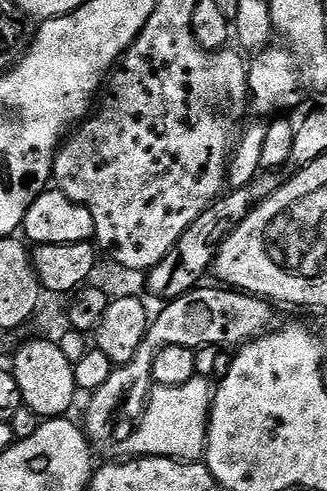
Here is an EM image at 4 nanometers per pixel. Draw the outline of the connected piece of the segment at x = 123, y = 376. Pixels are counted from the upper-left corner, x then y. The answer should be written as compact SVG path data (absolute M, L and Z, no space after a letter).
M199 285L193 291L184 293L179 299L171 299L159 315L153 316L150 328L146 331L140 349L136 349L136 357L132 361L115 366L112 377L100 385L89 396L90 408L86 411L84 430L91 444L102 443L114 431L114 422L121 415L127 415L131 421L137 420L146 407L150 397L150 389L155 386L152 373L152 361L159 347L168 345L184 345L199 349L206 346L222 347L226 343L241 345L251 339L266 334L275 326L275 304L271 300L257 295L247 295L244 291L227 289L225 286L206 287Z

